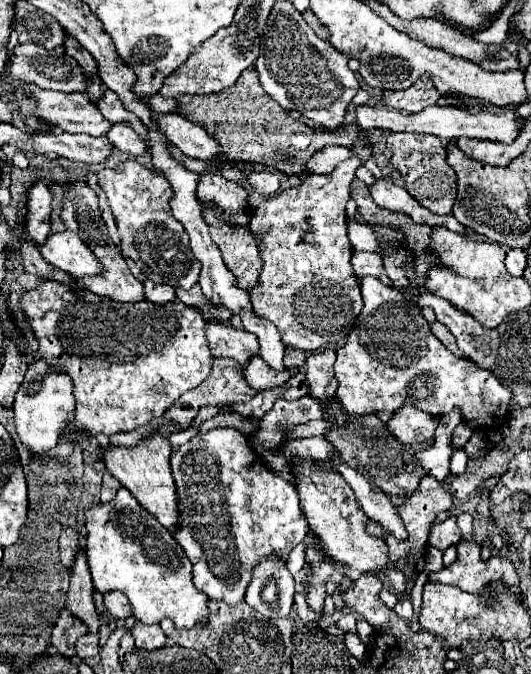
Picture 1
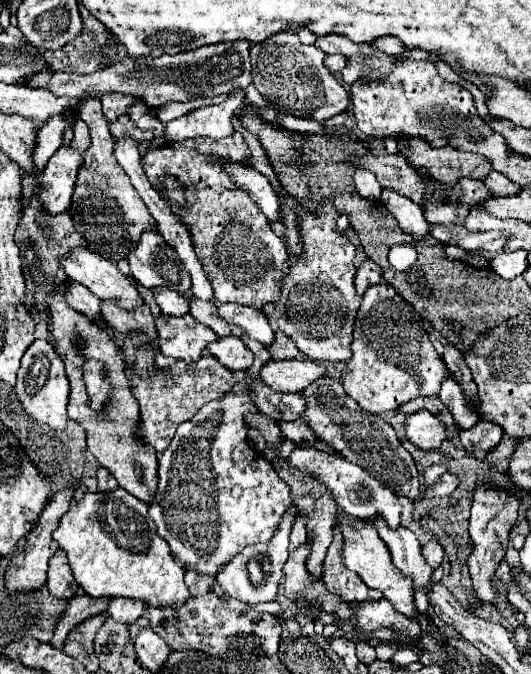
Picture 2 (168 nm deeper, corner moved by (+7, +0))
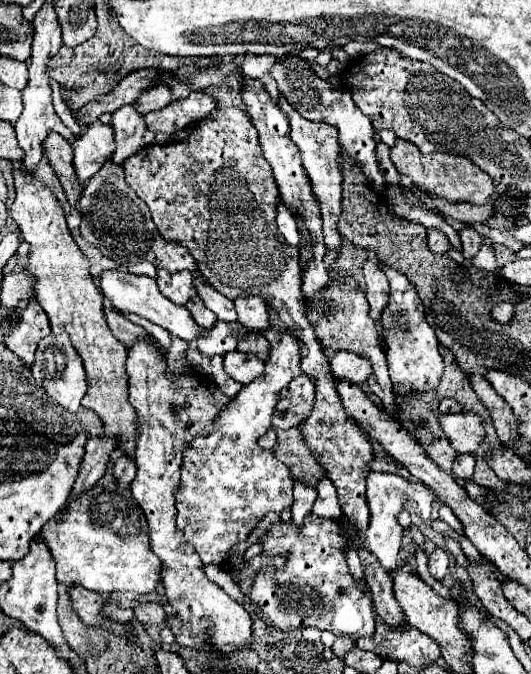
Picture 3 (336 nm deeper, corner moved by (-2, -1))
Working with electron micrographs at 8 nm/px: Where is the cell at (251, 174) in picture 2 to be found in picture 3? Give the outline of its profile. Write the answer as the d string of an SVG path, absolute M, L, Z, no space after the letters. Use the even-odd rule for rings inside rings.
M278 203L276 223L278 223L280 233L284 235L284 239L286 239L290 245L298 245L298 243L300 243L300 235L298 235L298 229L296 229L296 221L294 221L292 213L286 209L284 203Z

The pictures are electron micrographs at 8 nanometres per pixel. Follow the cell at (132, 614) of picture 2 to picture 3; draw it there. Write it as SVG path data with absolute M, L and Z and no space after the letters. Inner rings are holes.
M140 603L134 607L134 617L144 625L160 625L166 617L160 603Z

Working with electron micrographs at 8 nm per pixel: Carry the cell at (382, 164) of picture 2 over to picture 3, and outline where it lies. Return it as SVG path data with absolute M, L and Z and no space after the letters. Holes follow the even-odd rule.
M428 195L428 197L440 213L450 215L462 223L486 223L486 221L494 219L494 207L490 207L490 203L486 203L486 205L446 203L446 199L434 199L434 195Z

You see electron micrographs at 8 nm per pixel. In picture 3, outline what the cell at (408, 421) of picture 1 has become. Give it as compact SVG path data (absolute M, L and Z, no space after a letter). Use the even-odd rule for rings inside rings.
M472 413L440 415L440 425L456 453L476 451L478 443L484 439L482 421L478 415L472 415Z

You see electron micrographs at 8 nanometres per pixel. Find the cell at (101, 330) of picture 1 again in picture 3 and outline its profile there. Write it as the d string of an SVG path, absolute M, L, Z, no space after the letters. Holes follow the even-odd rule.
M216 321L214 327L204 329L206 335L198 335L196 347L202 355L212 357L212 355L224 355L226 351L236 349L236 337L232 335L232 325Z

